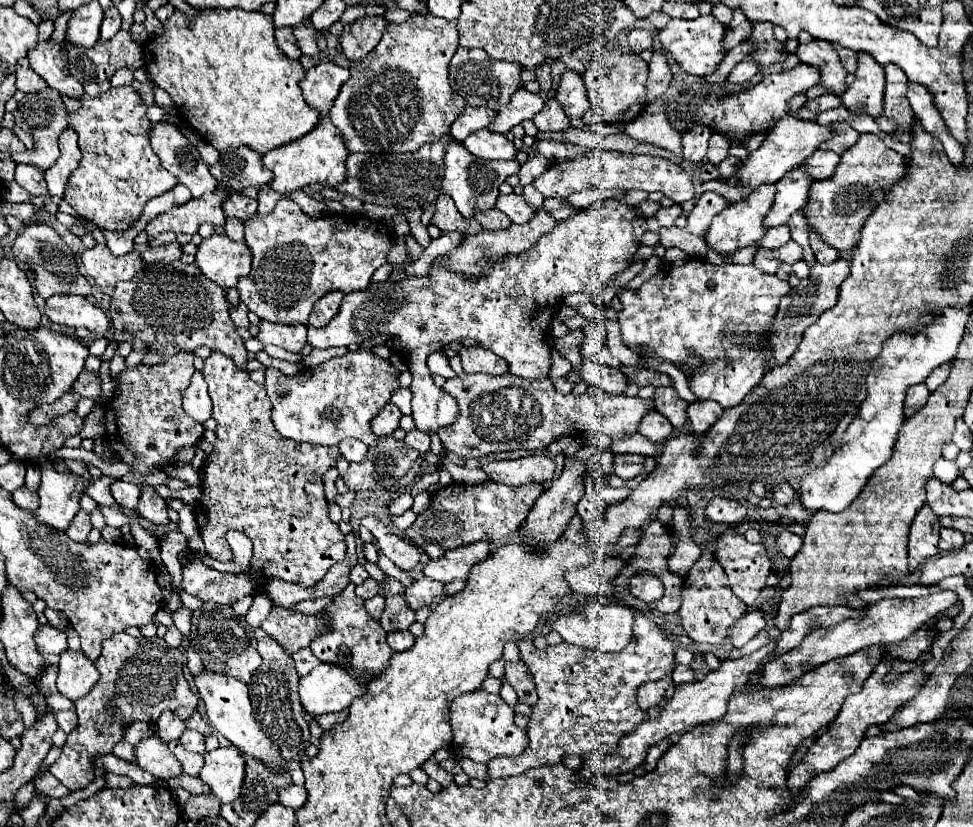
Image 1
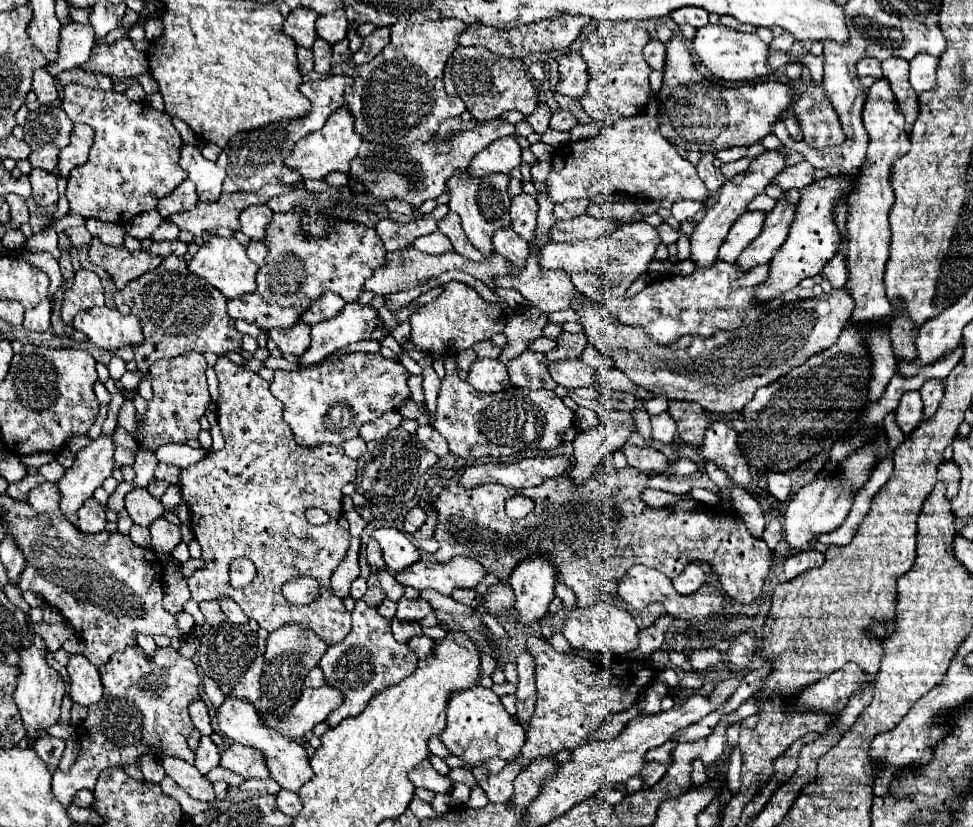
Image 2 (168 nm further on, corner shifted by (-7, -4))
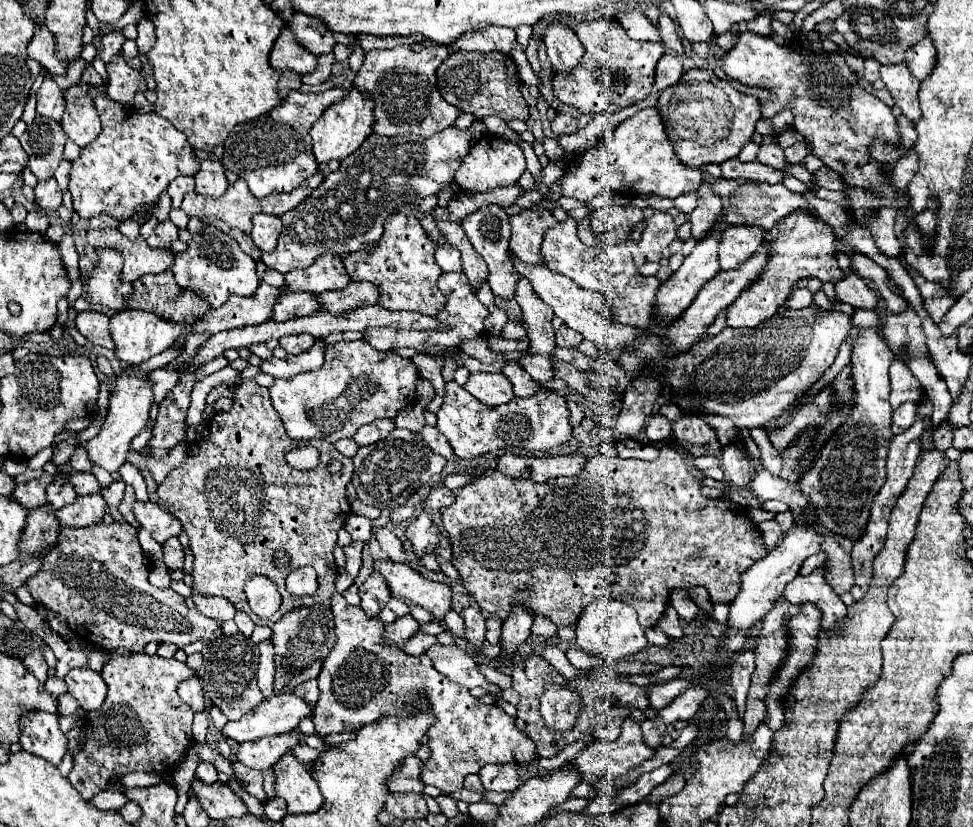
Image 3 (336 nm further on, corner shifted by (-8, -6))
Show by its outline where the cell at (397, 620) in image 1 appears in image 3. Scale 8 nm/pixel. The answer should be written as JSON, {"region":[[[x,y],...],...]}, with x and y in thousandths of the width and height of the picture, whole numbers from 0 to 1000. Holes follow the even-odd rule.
{"region":[[[431,762],[418,779],[412,781],[412,786],[414,786],[416,791],[431,793],[431,791],[435,791],[435,788],[437,788],[441,781],[445,781],[445,779],[449,779],[449,771],[447,771],[447,769],[441,769],[441,767],[435,767],[435,764]]]}

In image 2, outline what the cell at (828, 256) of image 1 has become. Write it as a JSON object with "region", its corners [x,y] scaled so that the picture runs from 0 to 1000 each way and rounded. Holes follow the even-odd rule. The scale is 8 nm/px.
{"region":[[[859,308],[855,314],[849,317],[847,322],[847,334],[853,339],[853,343],[857,348],[861,346],[867,346],[869,339],[872,339],[872,322],[869,322],[869,311],[866,308]]]}

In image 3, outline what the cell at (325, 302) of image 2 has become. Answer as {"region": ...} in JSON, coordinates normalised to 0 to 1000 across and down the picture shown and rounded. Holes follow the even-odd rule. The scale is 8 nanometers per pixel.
{"region":[[[291,353],[285,360],[283,370],[281,370],[279,387],[281,389],[293,389],[293,387],[301,387],[301,382],[309,385],[309,382],[318,382],[326,375],[328,375],[328,368],[326,368],[324,356],[318,356],[318,353]]]}

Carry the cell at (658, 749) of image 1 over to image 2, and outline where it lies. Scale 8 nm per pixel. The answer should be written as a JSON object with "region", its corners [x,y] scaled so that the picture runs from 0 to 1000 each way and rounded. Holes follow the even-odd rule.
{"region":[[[666,921],[660,931],[660,938],[658,938],[662,943],[662,953],[672,950],[682,938],[682,933],[684,933],[684,926],[680,926],[676,921]]]}

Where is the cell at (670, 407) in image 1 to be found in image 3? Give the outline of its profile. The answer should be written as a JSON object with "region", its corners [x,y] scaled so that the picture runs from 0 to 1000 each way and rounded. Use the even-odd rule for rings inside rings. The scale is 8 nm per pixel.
{"region":[[[700,503],[692,510],[692,525],[694,532],[712,551],[741,551],[741,537],[735,527],[735,520],[731,520],[723,505]]]}

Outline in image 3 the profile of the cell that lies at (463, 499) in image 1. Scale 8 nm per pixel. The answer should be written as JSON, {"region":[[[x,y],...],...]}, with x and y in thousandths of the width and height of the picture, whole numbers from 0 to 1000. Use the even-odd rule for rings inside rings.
{"region":[[[688,539],[677,544],[677,554],[671,559],[663,559],[663,556],[640,556],[640,554],[622,554],[622,551],[612,551],[603,559],[601,568],[593,576],[587,578],[566,578],[558,585],[552,585],[548,580],[538,580],[538,578],[527,578],[527,576],[519,576],[517,571],[509,571],[503,568],[496,578],[486,580],[484,585],[472,590],[468,595],[468,607],[461,614],[453,617],[453,629],[457,636],[457,643],[464,651],[464,660],[466,660],[466,684],[470,687],[470,692],[474,694],[476,709],[478,713],[488,723],[488,728],[494,733],[496,740],[503,740],[515,750],[521,750],[521,745],[525,742],[525,735],[529,730],[538,730],[538,735],[546,738],[548,742],[556,742],[562,745],[570,757],[589,757],[595,747],[595,742],[599,740],[599,735],[620,721],[620,718],[628,718],[644,730],[653,730],[655,745],[657,745],[657,755],[661,759],[671,759],[675,755],[675,750],[681,745],[681,740],[686,738],[686,723],[690,718],[692,711],[708,711],[708,709],[725,709],[731,718],[731,726],[737,730],[751,730],[751,726],[755,726],[757,716],[760,716],[760,696],[776,680],[780,677],[780,672],[784,672],[786,660],[784,653],[778,643],[778,636],[770,629],[768,619],[757,612],[755,607],[747,605],[747,602],[725,602],[720,597],[720,585],[718,580],[712,576],[712,571],[708,568],[708,563],[704,563],[704,556],[700,554],[700,549]]]}

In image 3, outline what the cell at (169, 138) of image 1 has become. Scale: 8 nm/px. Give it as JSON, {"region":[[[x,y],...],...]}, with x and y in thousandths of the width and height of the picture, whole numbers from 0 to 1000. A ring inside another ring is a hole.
{"region":[[[209,193],[205,208],[200,210],[200,232],[213,235],[213,237],[227,237],[233,230],[235,220],[229,208],[227,196]]]}

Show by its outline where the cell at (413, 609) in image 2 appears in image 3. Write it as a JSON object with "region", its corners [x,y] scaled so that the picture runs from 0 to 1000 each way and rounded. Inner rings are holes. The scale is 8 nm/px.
{"region":[[[414,745],[402,755],[396,757],[396,767],[394,767],[394,779],[406,779],[412,781],[414,776],[418,776],[427,764],[431,762],[431,755],[424,750],[424,745]]]}

